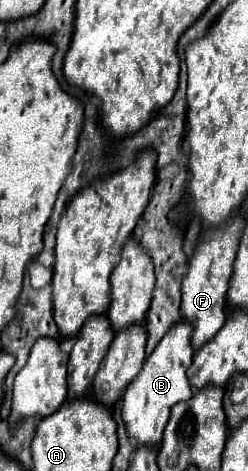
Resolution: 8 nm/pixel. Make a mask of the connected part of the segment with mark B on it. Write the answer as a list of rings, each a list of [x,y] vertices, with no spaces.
[[[180,321],[168,329],[168,333],[156,345],[154,353],[144,361],[144,367],[138,373],[138,377],[128,385],[124,393],[122,419],[128,437],[136,439],[140,447],[142,445],[160,447],[162,433],[170,417],[170,409],[178,401],[186,401],[192,397],[192,387],[186,379],[186,369],[190,367],[192,357],[194,357],[194,347],[190,343],[190,325],[186,321]]]

